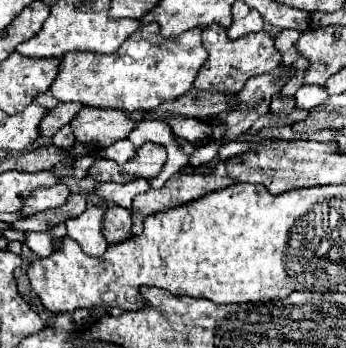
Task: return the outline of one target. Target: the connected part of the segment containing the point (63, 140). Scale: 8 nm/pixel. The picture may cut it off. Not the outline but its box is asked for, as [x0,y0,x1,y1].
[54,125,74,151]

